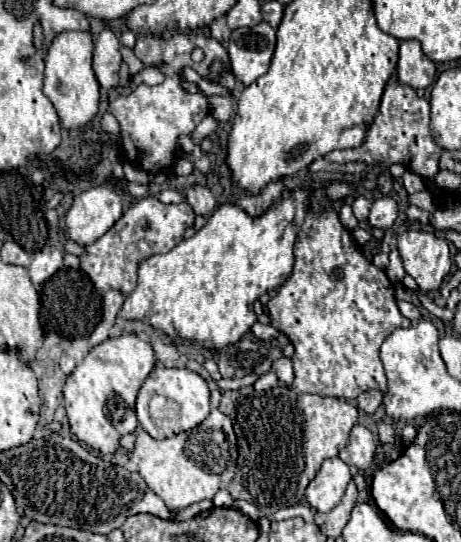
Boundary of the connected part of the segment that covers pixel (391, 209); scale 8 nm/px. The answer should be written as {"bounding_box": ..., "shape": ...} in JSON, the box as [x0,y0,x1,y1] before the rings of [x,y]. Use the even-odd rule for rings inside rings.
{"bounding_box":[368,196,398,230],"shape":[[[390,196],[374,200],[374,204],[370,208],[370,216],[368,216],[368,222],[374,228],[386,230],[396,222],[396,218],[398,218],[398,204]]]}

